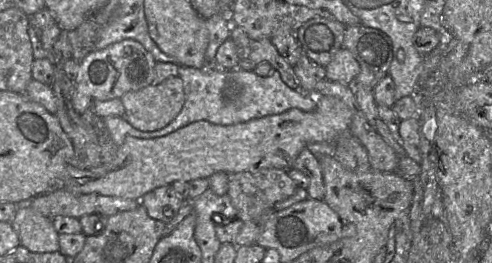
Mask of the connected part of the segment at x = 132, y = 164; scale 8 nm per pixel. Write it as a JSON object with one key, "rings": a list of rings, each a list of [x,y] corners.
{"rings":[[[316,96],[316,107],[310,112],[292,108],[280,114],[267,115],[233,125],[196,121],[164,137],[149,139],[128,137],[118,147],[116,157],[110,163],[104,163],[92,169],[79,169],[68,165],[63,171],[63,188],[73,194],[96,193],[141,200],[146,193],[158,187],[171,185],[175,181],[190,182],[208,178],[216,172],[227,174],[255,172],[263,168],[288,170],[292,168],[295,159],[308,143],[336,143],[340,136],[350,132],[350,123],[351,112],[348,106],[333,96]]]}

